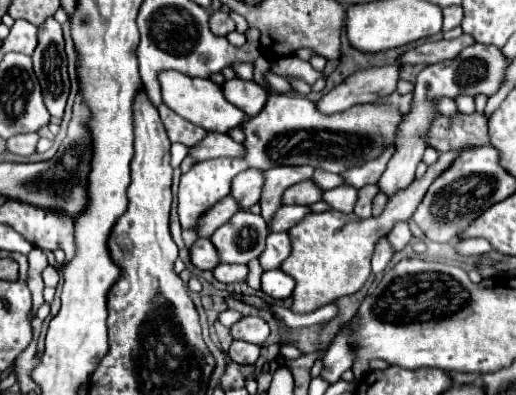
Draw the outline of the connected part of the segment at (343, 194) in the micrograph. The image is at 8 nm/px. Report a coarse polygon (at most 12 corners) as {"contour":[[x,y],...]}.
{"contour":[[354,186],[326,190],[332,210],[352,212],[358,190]]}

